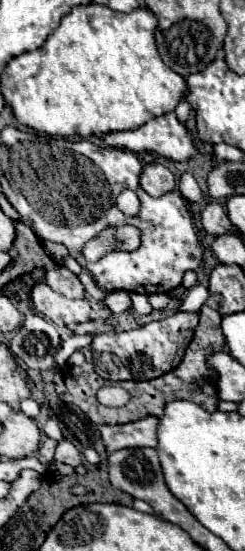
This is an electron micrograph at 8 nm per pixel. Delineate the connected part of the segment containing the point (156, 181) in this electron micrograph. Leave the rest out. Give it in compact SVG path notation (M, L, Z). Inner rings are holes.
M159 163L145 165L141 173L141 187L151 197L161 197L169 191L175 191L175 175L165 165Z

